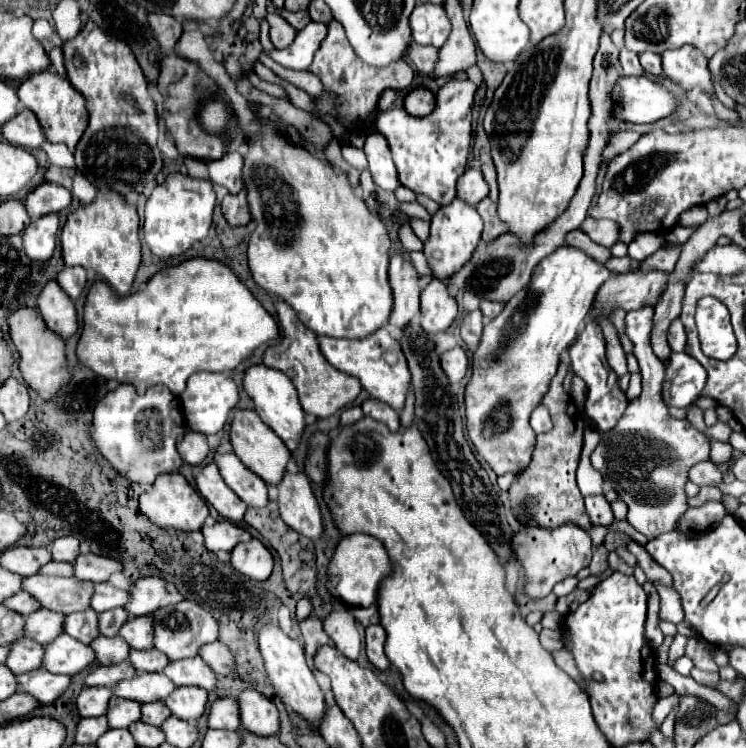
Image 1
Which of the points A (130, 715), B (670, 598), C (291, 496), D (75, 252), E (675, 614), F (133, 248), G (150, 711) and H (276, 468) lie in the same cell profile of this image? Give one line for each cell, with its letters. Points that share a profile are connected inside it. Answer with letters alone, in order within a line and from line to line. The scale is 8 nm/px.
A
B E
C
D F
G
H

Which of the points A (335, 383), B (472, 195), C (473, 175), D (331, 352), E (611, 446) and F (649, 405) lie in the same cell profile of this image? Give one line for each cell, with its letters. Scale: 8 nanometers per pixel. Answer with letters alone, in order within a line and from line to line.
A
B C
D
E F

